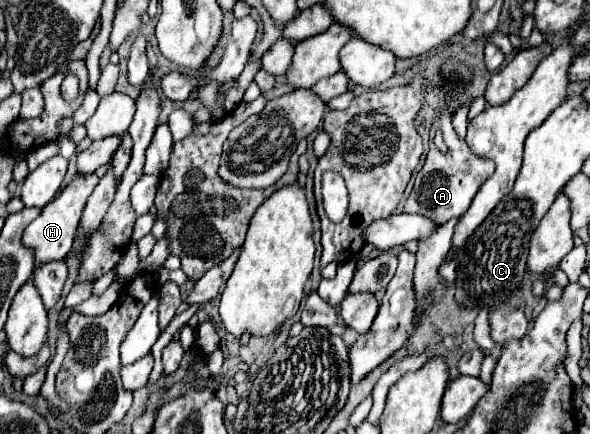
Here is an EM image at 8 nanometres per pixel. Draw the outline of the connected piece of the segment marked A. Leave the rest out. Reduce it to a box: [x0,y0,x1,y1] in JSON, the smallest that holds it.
[404,107,494,223]

